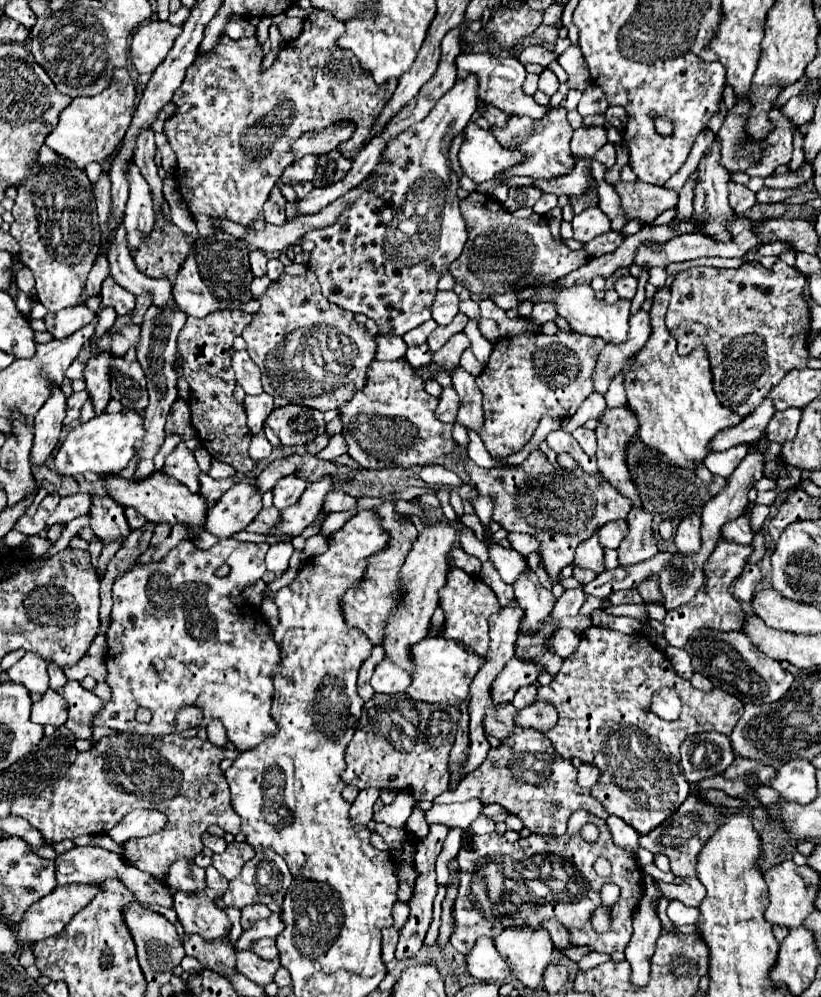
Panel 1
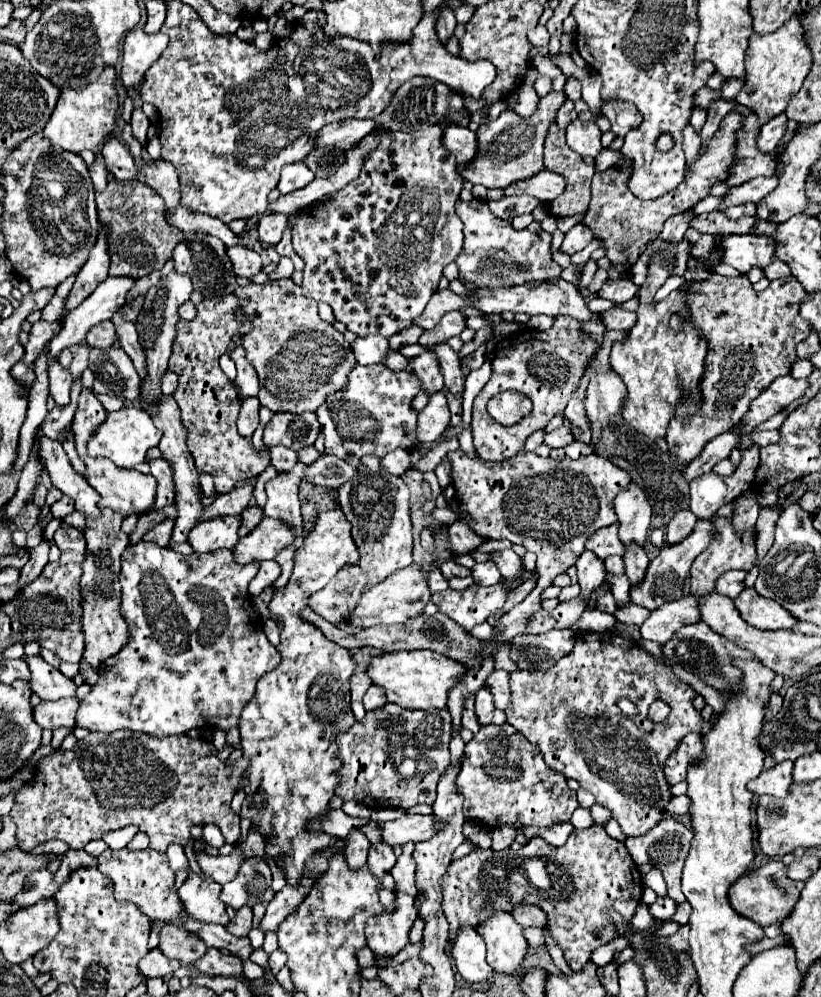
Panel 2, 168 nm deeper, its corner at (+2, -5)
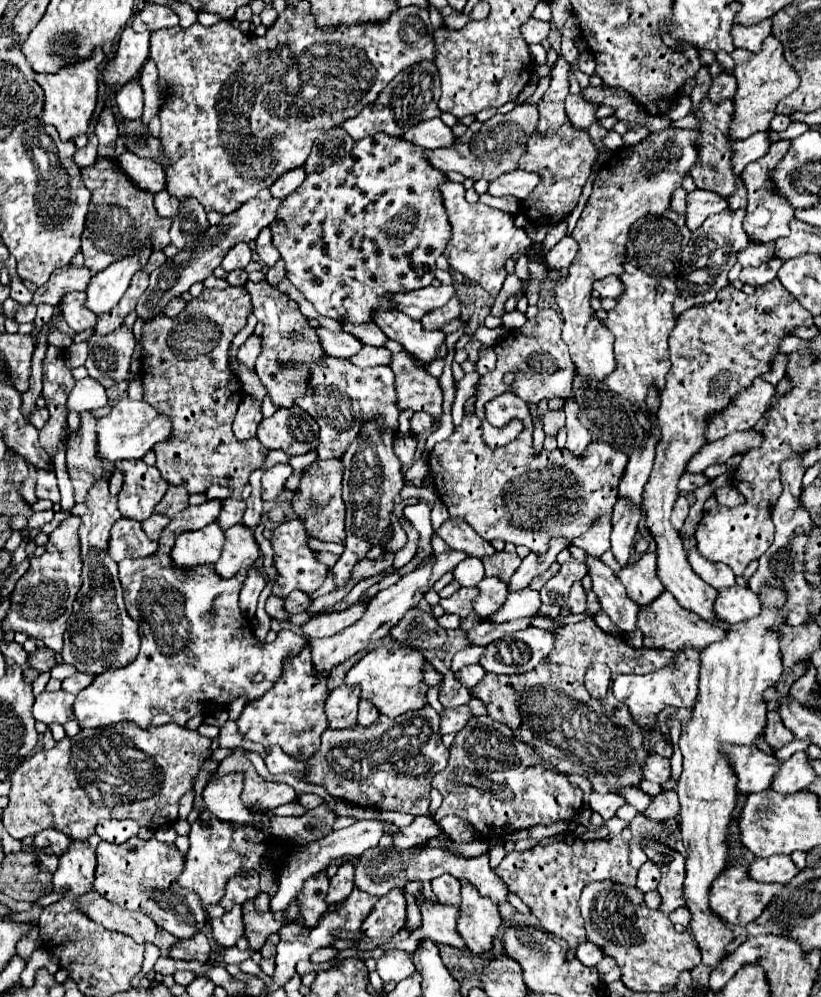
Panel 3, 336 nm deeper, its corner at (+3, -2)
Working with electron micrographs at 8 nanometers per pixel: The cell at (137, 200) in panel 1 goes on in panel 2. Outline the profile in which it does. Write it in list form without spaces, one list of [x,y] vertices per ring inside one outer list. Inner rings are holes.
[[[111,139],[111,141],[107,141],[107,145],[103,147],[101,153],[105,157],[109,173],[117,181],[137,181],[139,171],[135,167],[135,161],[133,161],[127,145],[123,145],[117,139]]]

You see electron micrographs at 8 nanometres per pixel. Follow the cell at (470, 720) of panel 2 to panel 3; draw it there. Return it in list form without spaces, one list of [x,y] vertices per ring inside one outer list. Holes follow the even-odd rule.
[[[439,657],[426,659],[426,663],[432,664],[436,670],[444,674],[444,680],[438,688],[438,700],[444,708],[456,708],[462,704],[468,704],[470,700],[470,692],[466,686],[462,686],[460,682],[456,682],[456,678],[452,676],[452,672],[448,669]]]

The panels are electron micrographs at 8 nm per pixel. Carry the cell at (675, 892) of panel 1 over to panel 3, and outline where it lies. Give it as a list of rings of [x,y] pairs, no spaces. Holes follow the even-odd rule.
[[[678,908],[678,910],[674,910],[668,918],[670,918],[672,924],[688,926],[688,924],[690,924],[690,910],[688,910],[688,908]]]

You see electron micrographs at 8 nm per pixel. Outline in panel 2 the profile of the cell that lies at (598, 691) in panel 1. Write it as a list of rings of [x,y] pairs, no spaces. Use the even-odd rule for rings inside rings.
[[[613,631],[577,633],[573,651],[547,671],[511,673],[513,699],[505,711],[507,723],[541,749],[543,759],[551,769],[557,769],[567,779],[577,779],[583,789],[591,791],[597,803],[613,813],[613,819],[621,825],[621,831],[627,837],[637,837],[647,833],[661,821],[667,803],[673,799],[671,785],[665,779],[663,771],[667,757],[687,733],[707,733],[713,727],[713,719],[705,721],[701,717],[701,711],[693,707],[693,689],[685,683],[679,683],[675,677],[671,677],[671,673],[673,671],[663,661],[651,657],[635,641],[623,639]],[[621,697],[631,699],[639,707],[639,715],[635,719],[625,717],[617,707],[617,701]],[[655,699],[673,703],[673,711],[663,725],[655,725],[647,717],[647,709]]]

